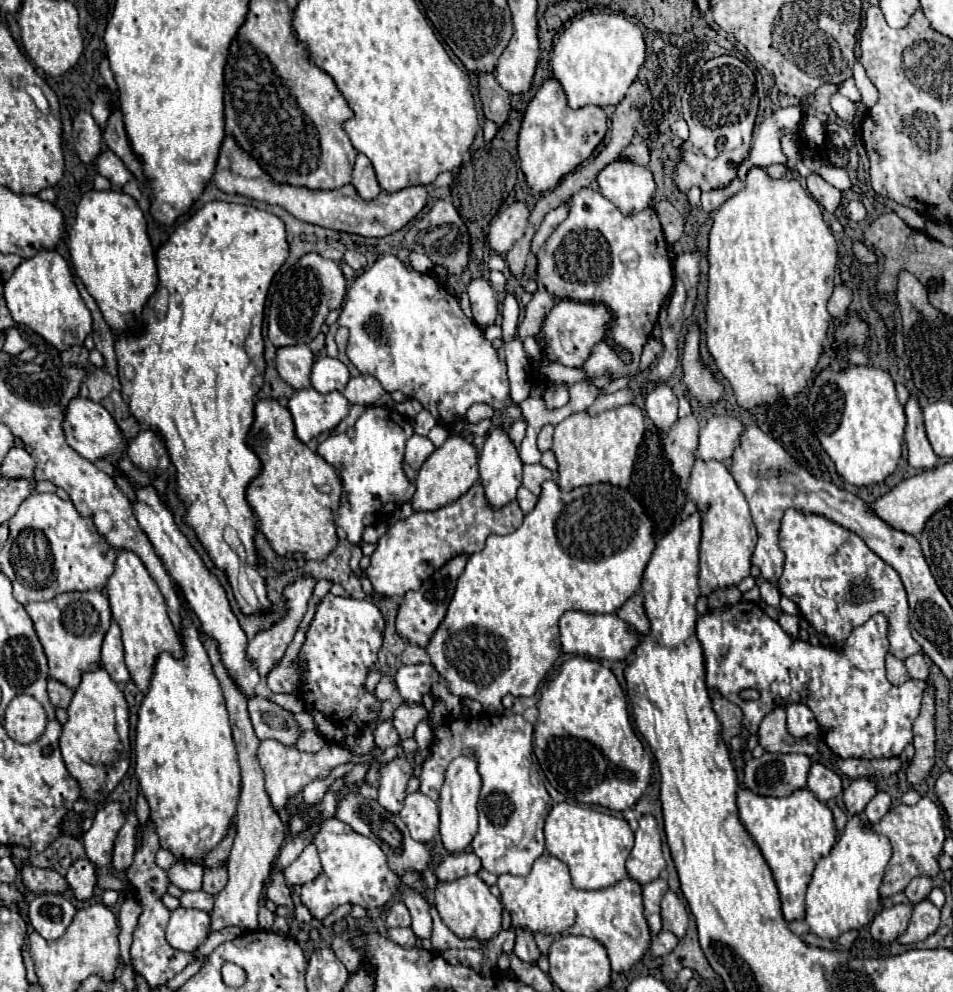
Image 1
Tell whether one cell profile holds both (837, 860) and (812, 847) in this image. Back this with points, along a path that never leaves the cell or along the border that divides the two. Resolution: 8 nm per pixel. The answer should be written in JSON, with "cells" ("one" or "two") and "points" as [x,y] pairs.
{"cells":"two","points":[[804,920],[806,916],[806,893],[809,882],[812,881],[814,869],[821,858],[827,857],[830,854],[830,851],[836,844],[838,834]]}

